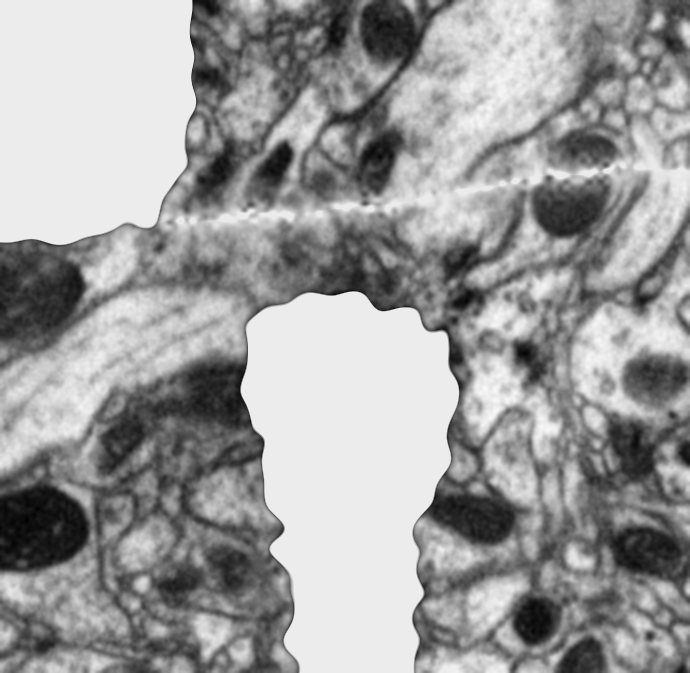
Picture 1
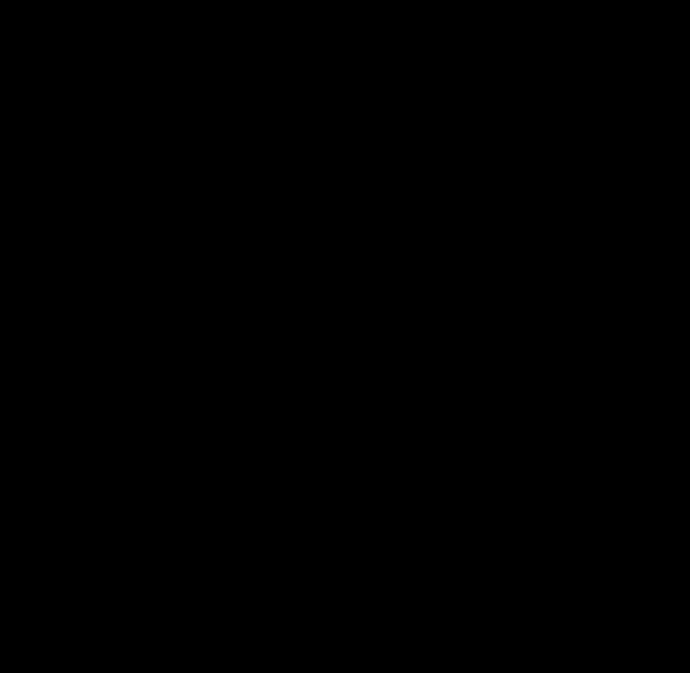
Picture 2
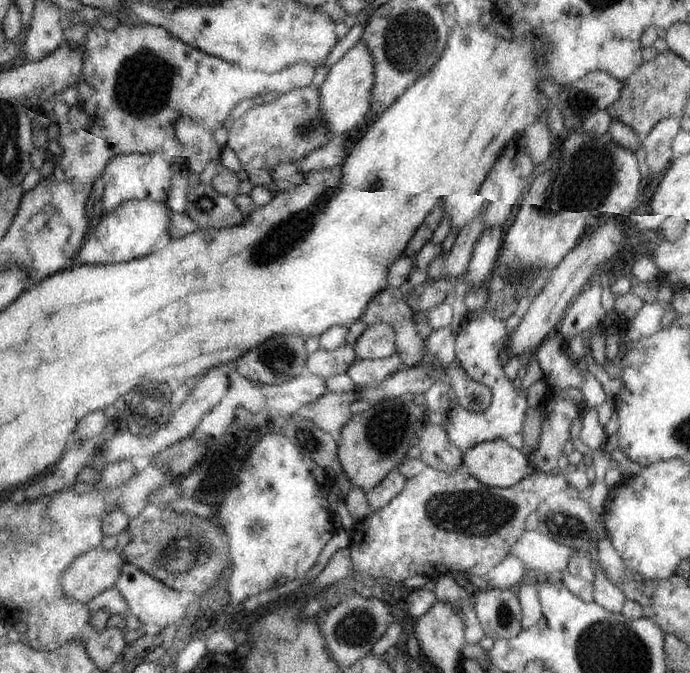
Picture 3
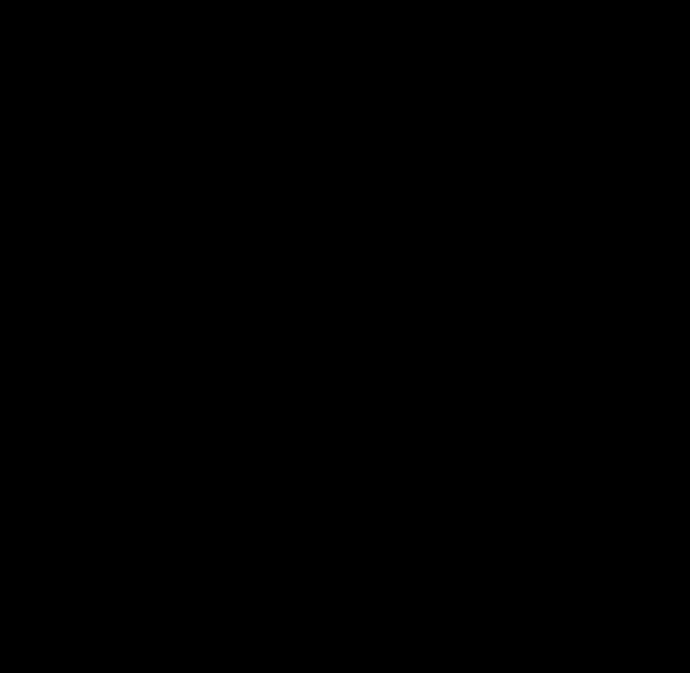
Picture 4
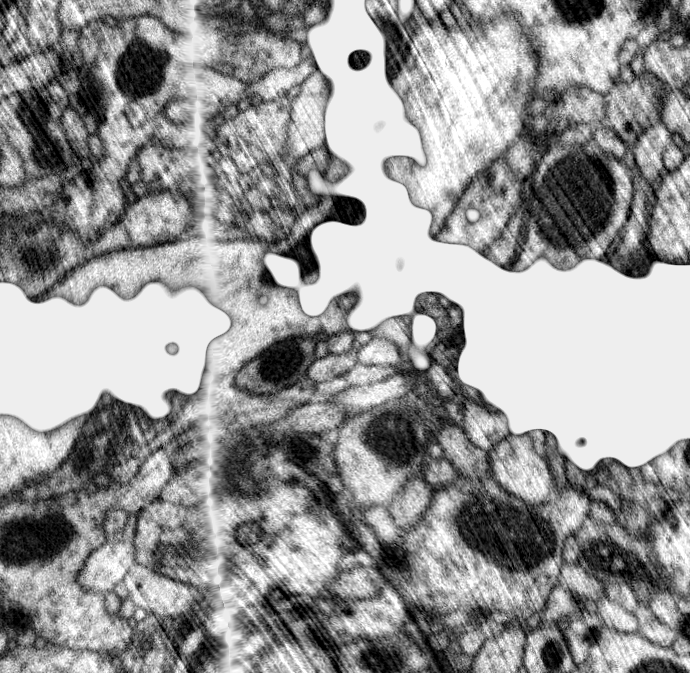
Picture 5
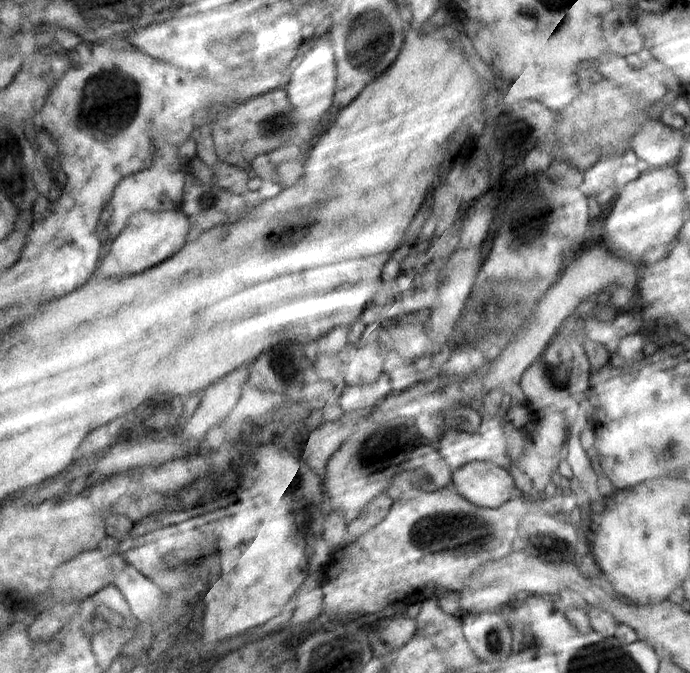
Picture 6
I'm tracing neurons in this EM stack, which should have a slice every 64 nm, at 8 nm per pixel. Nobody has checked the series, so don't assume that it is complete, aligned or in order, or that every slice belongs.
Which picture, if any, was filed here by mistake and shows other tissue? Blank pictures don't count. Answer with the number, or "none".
none

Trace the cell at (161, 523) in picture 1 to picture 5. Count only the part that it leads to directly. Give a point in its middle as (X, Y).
(106, 568)

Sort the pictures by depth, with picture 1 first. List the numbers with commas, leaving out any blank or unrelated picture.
1, 5, 3, 6

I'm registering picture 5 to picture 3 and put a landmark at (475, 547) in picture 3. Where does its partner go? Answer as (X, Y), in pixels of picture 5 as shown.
(517, 581)

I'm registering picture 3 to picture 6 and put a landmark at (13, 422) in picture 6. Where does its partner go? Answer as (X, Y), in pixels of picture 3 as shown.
(0, 410)

